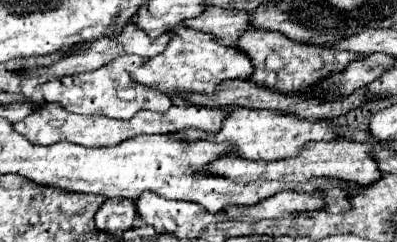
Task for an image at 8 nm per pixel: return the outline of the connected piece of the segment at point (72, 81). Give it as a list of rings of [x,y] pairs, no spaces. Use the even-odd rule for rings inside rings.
[[[139,55],[129,57],[117,57],[117,61],[111,61],[109,65],[79,73],[79,75],[65,75],[53,81],[47,81],[43,85],[43,97],[45,101],[55,101],[63,105],[71,113],[83,113],[83,115],[105,115],[113,119],[131,119],[135,113],[147,109],[147,111],[167,111],[173,103],[163,93],[157,93],[145,85],[139,85],[131,79],[129,71],[135,69],[135,65],[143,65],[147,59]]]

